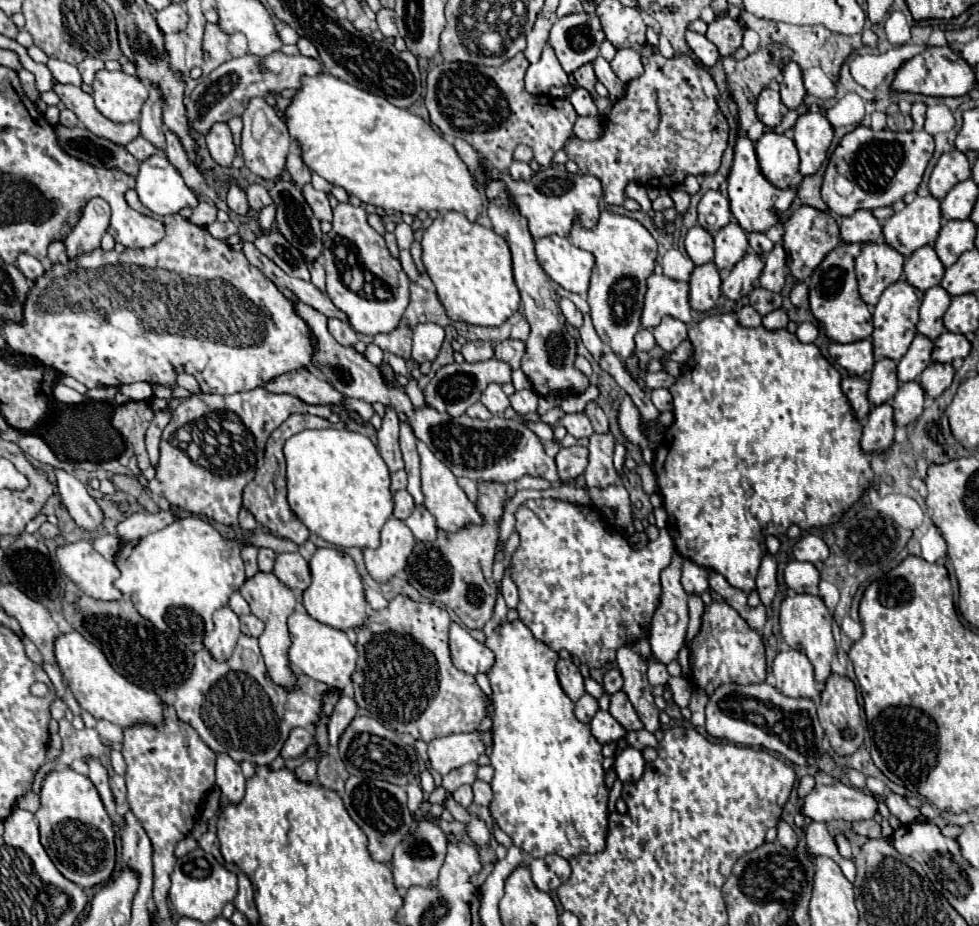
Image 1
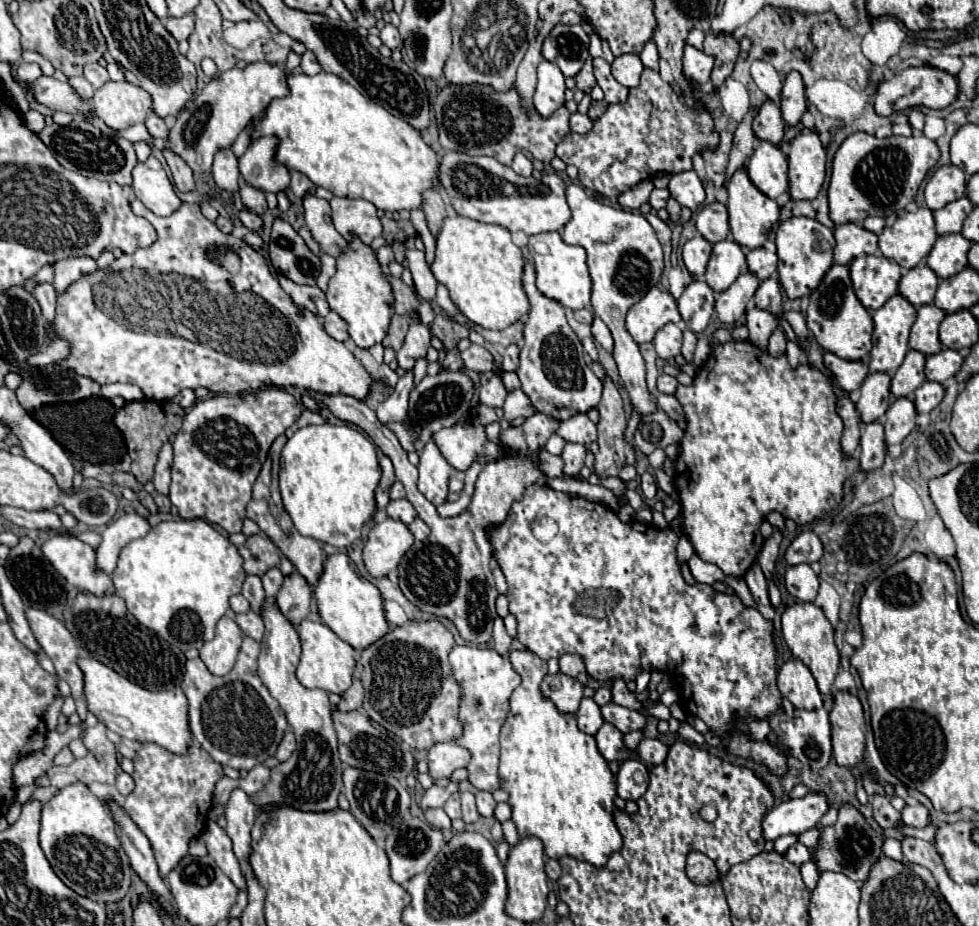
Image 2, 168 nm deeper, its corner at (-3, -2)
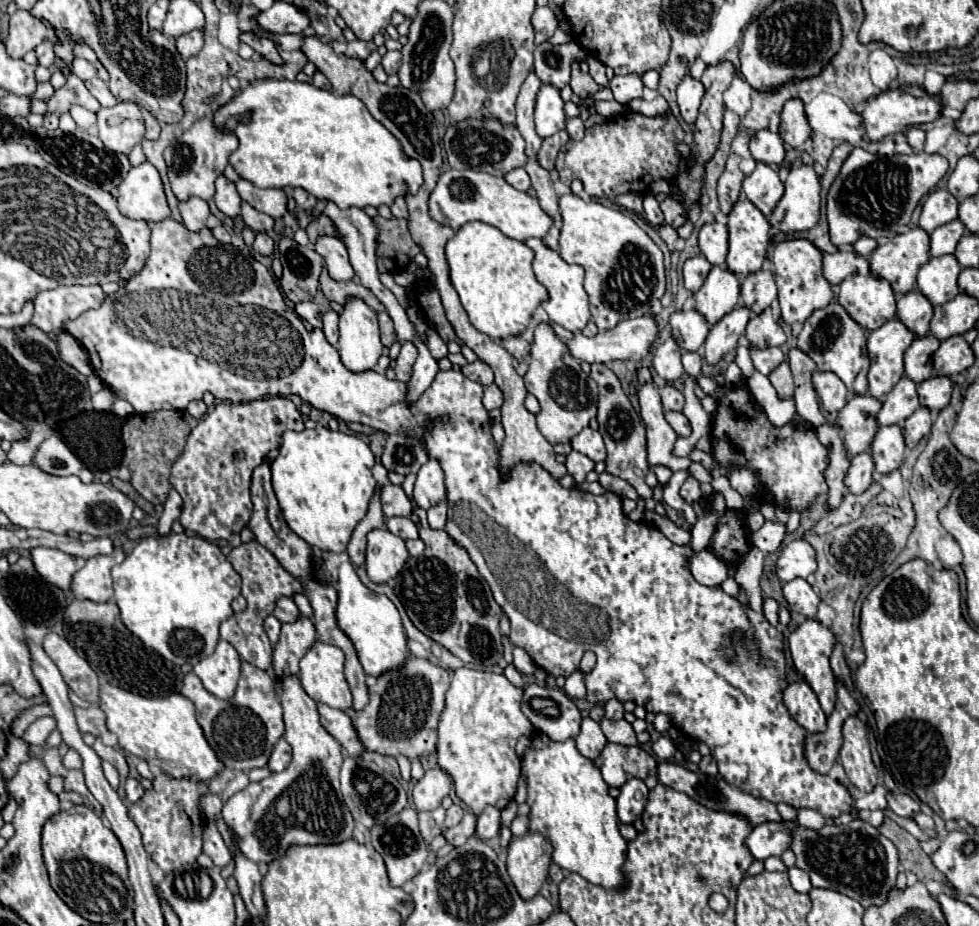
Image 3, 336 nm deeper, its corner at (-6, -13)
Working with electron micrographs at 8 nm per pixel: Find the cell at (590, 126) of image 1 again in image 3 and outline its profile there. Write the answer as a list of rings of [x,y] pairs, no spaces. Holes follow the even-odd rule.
[[[576,116],[576,118],[568,118],[566,120],[566,132],[572,140],[580,140],[584,136],[584,124],[582,120]]]

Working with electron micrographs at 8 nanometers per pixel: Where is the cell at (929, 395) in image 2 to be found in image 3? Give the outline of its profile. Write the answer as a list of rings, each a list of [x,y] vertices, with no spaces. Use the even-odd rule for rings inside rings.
[[[920,408],[916,410],[916,414],[912,414],[912,418],[908,418],[908,422],[904,422],[904,440],[906,440],[906,446],[908,448],[914,448],[918,446],[918,442],[930,434],[930,426],[932,426],[932,420],[930,420],[930,410],[928,408]]]

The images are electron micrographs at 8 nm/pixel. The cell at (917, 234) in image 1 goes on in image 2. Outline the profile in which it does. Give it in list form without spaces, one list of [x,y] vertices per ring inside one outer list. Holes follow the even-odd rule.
[[[919,207],[913,213],[901,215],[891,227],[879,235],[881,253],[899,263],[903,269],[913,269],[927,259],[937,241],[935,217],[929,207]]]

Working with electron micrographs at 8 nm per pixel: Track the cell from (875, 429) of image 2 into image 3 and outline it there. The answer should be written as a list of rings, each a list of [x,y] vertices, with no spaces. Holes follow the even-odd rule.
[[[868,452],[852,456],[848,474],[844,478],[844,484],[850,494],[862,494],[870,484],[872,484],[872,474],[874,474],[874,462]]]

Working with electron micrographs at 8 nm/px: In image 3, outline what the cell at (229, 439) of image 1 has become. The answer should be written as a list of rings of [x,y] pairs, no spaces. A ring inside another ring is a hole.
[[[282,396],[260,398],[260,400],[252,400],[252,402],[242,402],[242,404],[222,402],[212,412],[208,412],[206,418],[200,420],[198,426],[190,432],[184,452],[172,464],[172,472],[170,472],[170,484],[184,500],[182,516],[180,516],[182,526],[188,532],[194,532],[206,540],[224,538],[232,546],[238,546],[240,530],[248,524],[248,520],[252,516],[252,502],[250,502],[252,470],[262,464],[266,452],[280,446],[282,434],[286,430],[300,432],[300,430],[304,430],[304,422],[302,422],[302,414],[298,412],[298,408],[288,398],[282,398]]]

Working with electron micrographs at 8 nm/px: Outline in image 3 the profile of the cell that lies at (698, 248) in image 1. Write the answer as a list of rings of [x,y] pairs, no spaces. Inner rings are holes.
[[[696,256],[696,258],[690,258],[686,260],[684,264],[684,286],[690,290],[690,292],[696,292],[700,290],[700,286],[704,284],[704,278],[708,276],[712,264],[704,258],[704,256]]]

